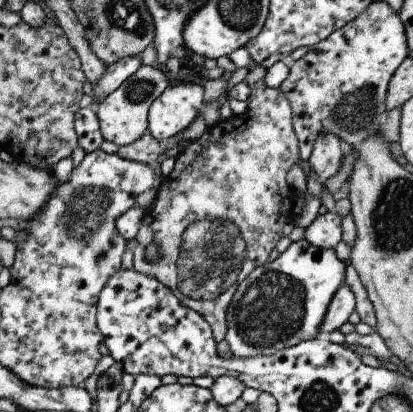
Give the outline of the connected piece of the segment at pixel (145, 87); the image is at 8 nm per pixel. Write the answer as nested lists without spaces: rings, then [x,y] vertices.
[[[140,66],[94,107],[101,139],[111,141],[118,146],[136,141],[147,130],[147,111],[152,100],[156,99],[166,86],[167,78],[160,69]]]

